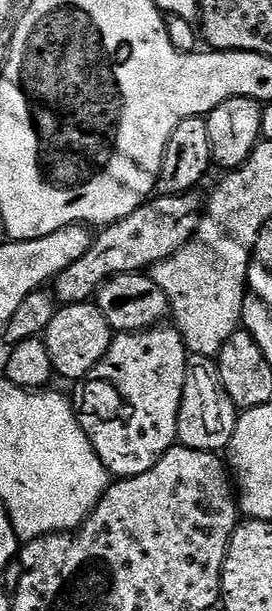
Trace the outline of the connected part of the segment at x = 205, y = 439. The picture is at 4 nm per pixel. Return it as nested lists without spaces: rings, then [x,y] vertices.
[[[212,361],[193,362],[188,369],[188,380],[178,413],[176,437],[179,446],[213,453],[223,452],[234,437],[237,418],[238,408],[232,403],[220,381],[217,364]]]

